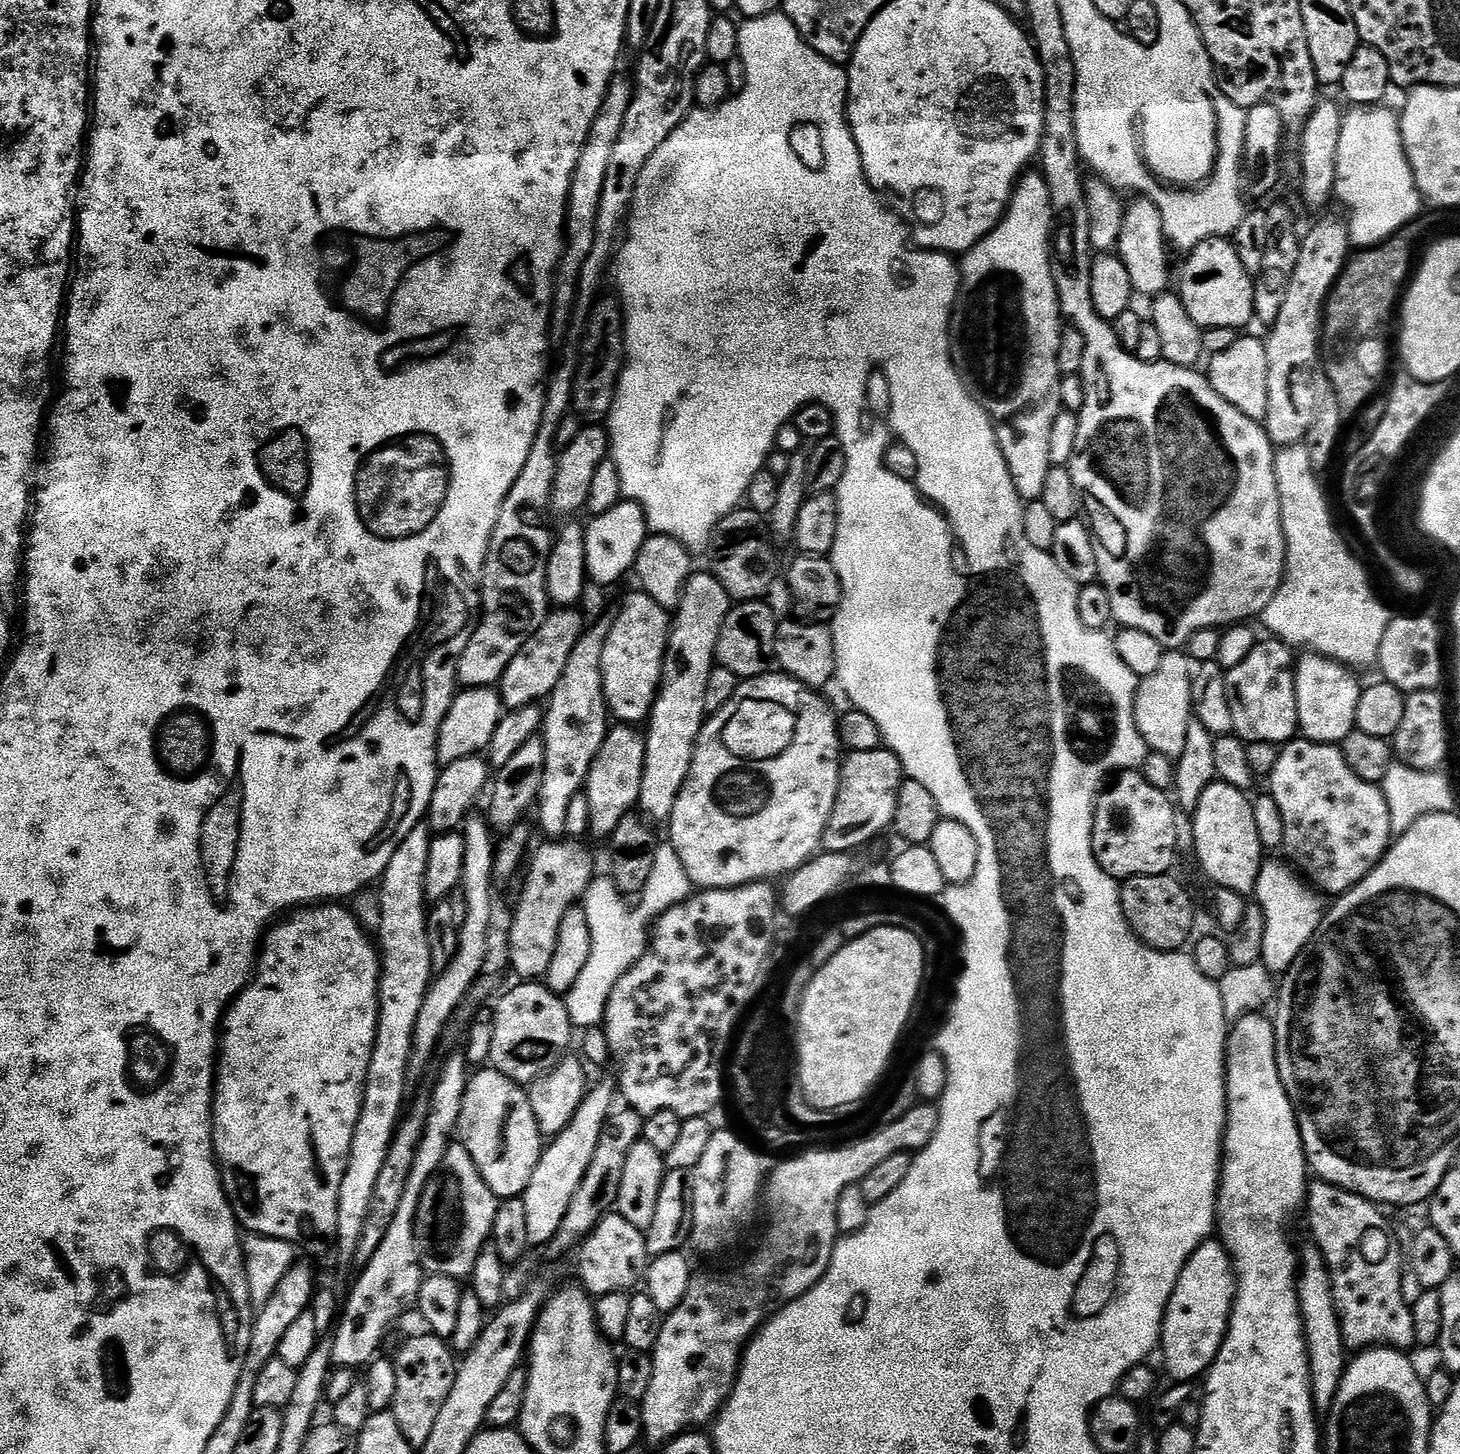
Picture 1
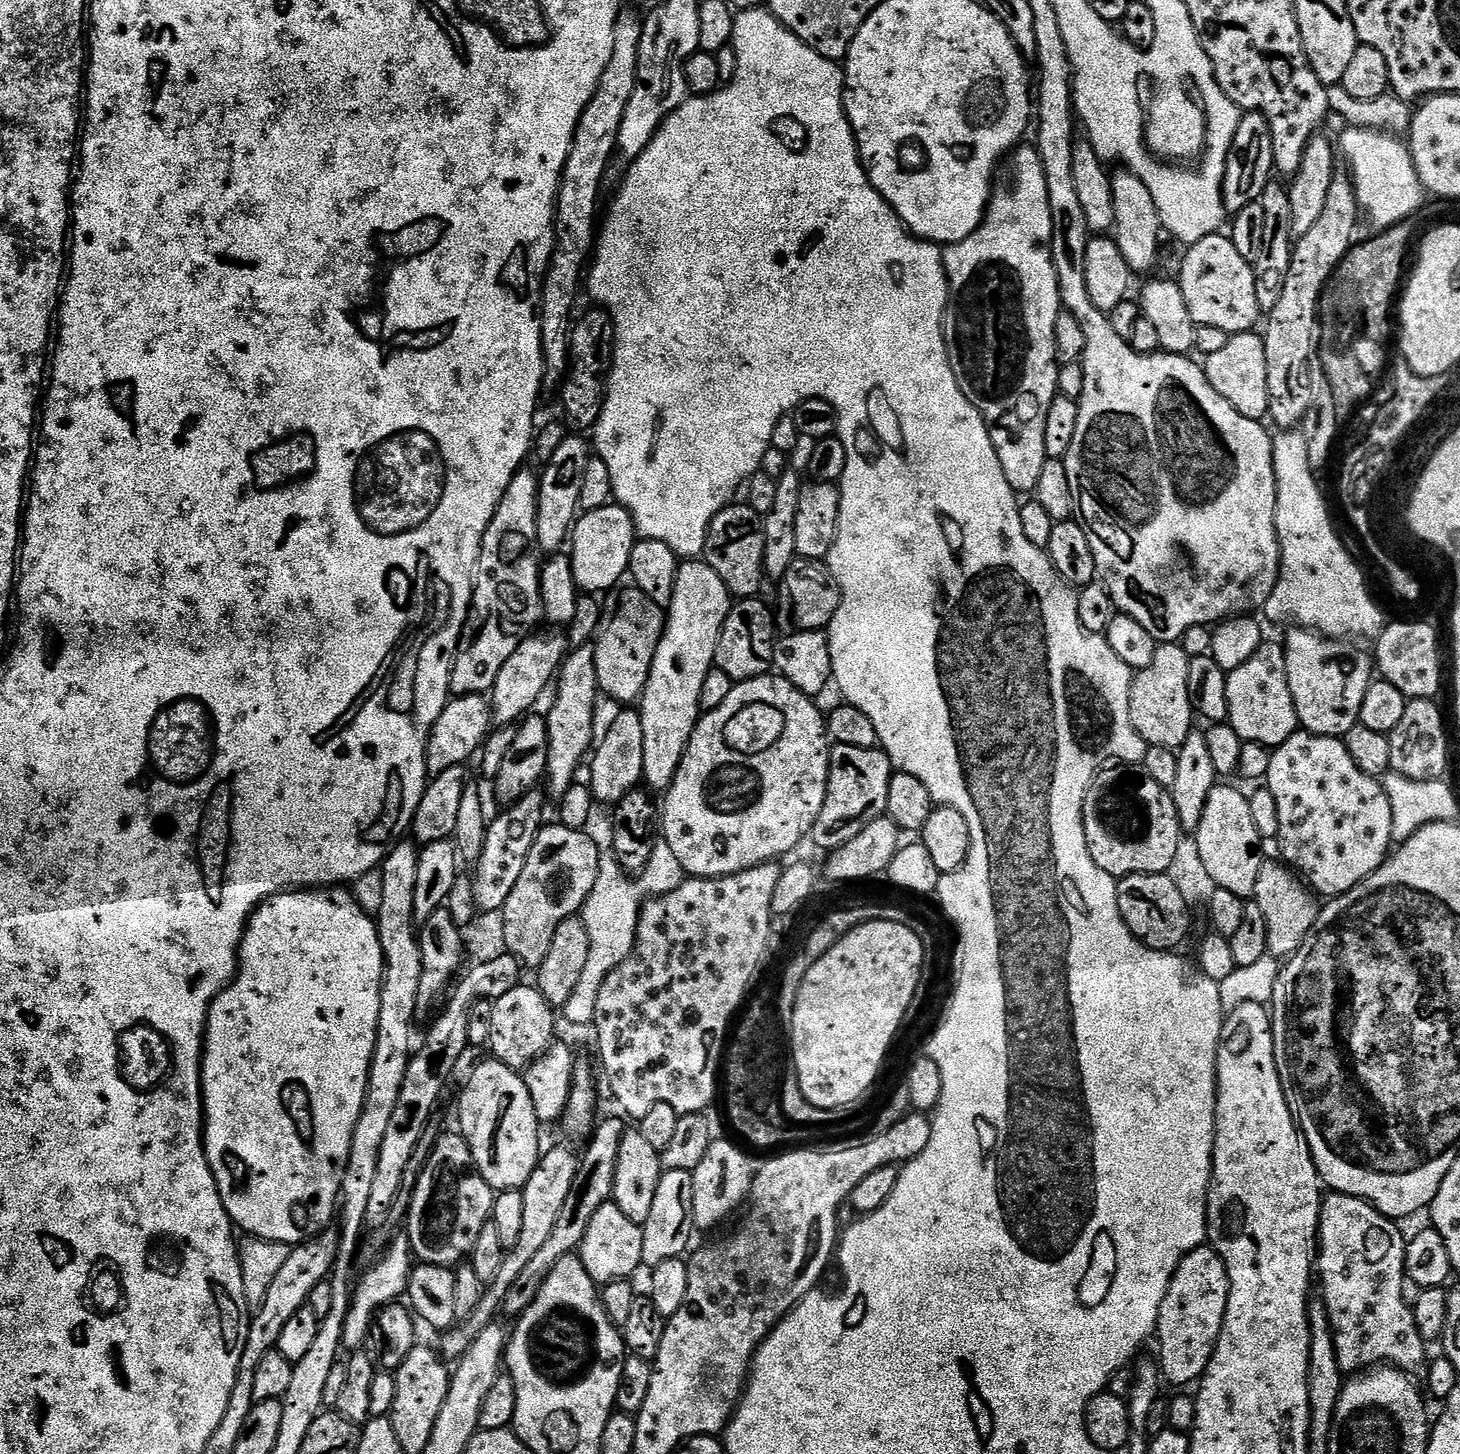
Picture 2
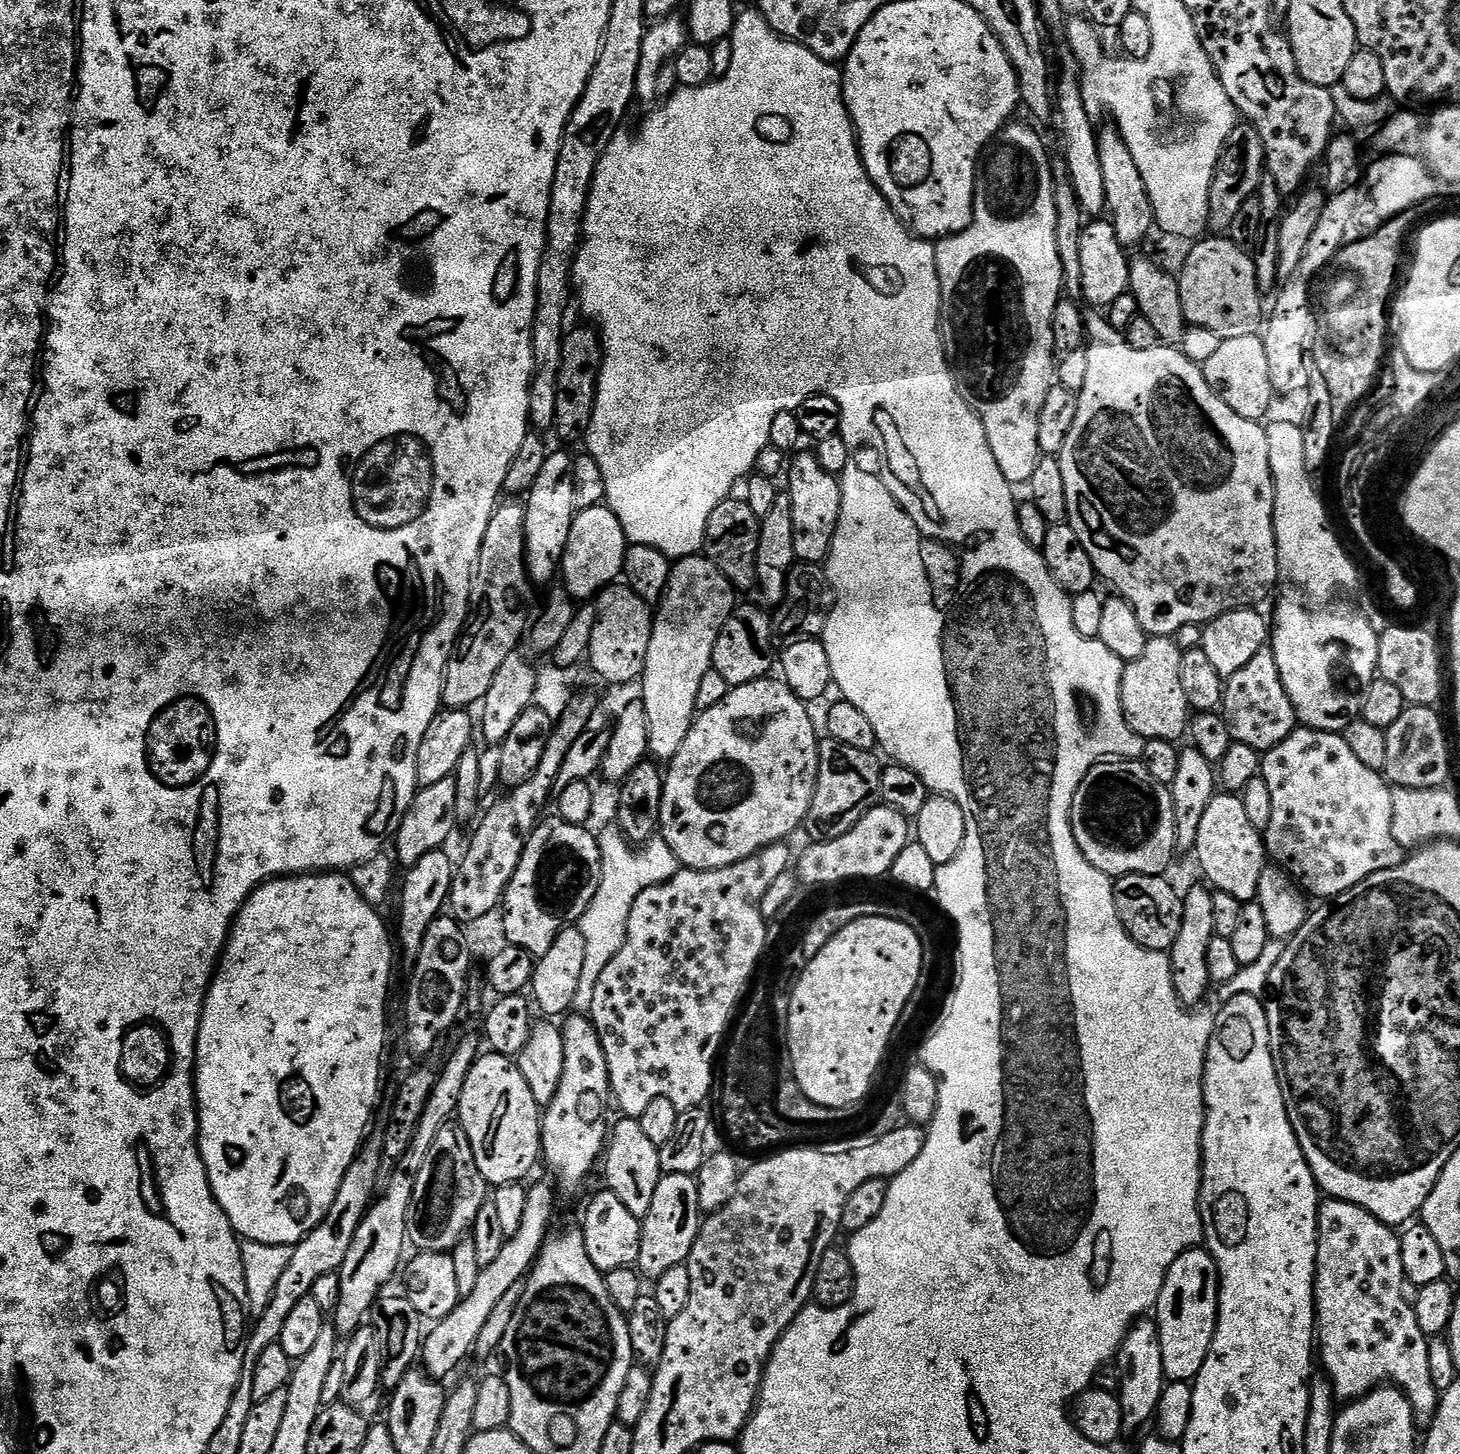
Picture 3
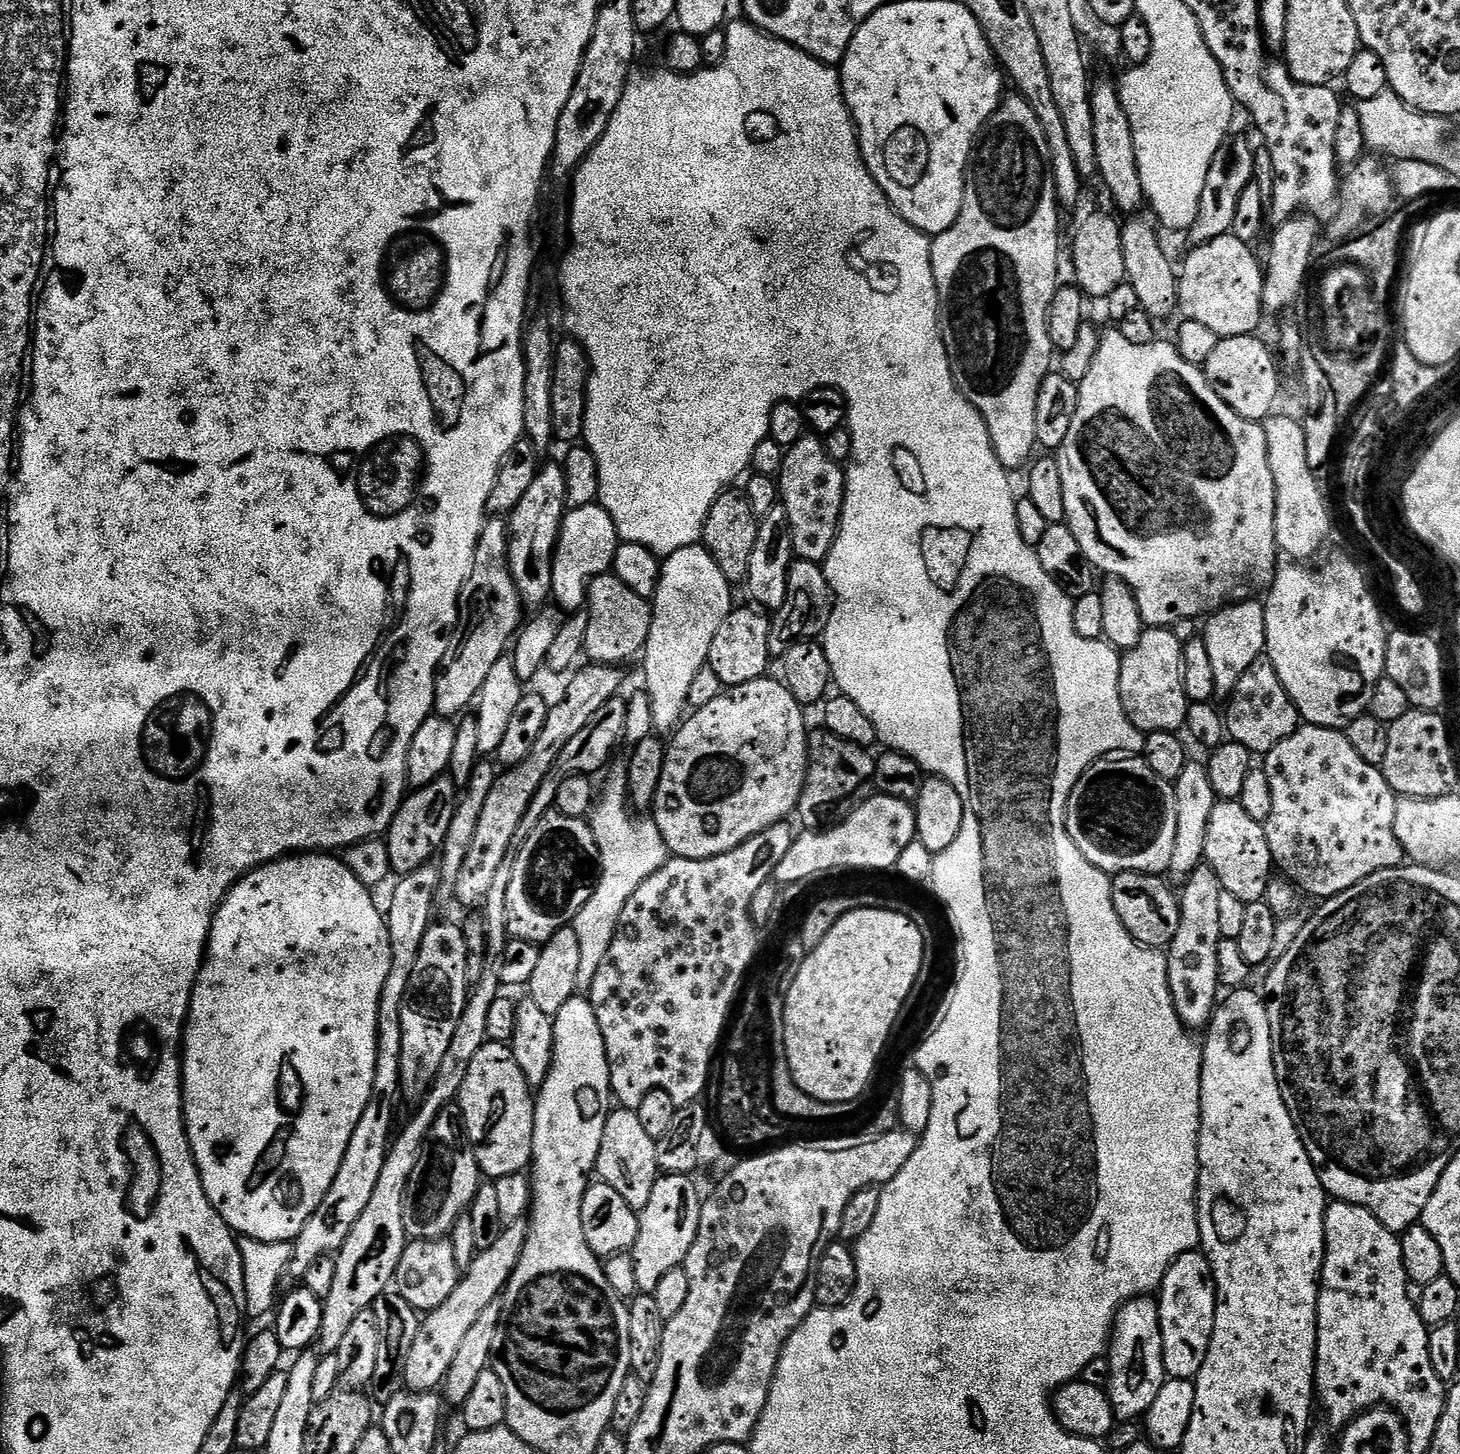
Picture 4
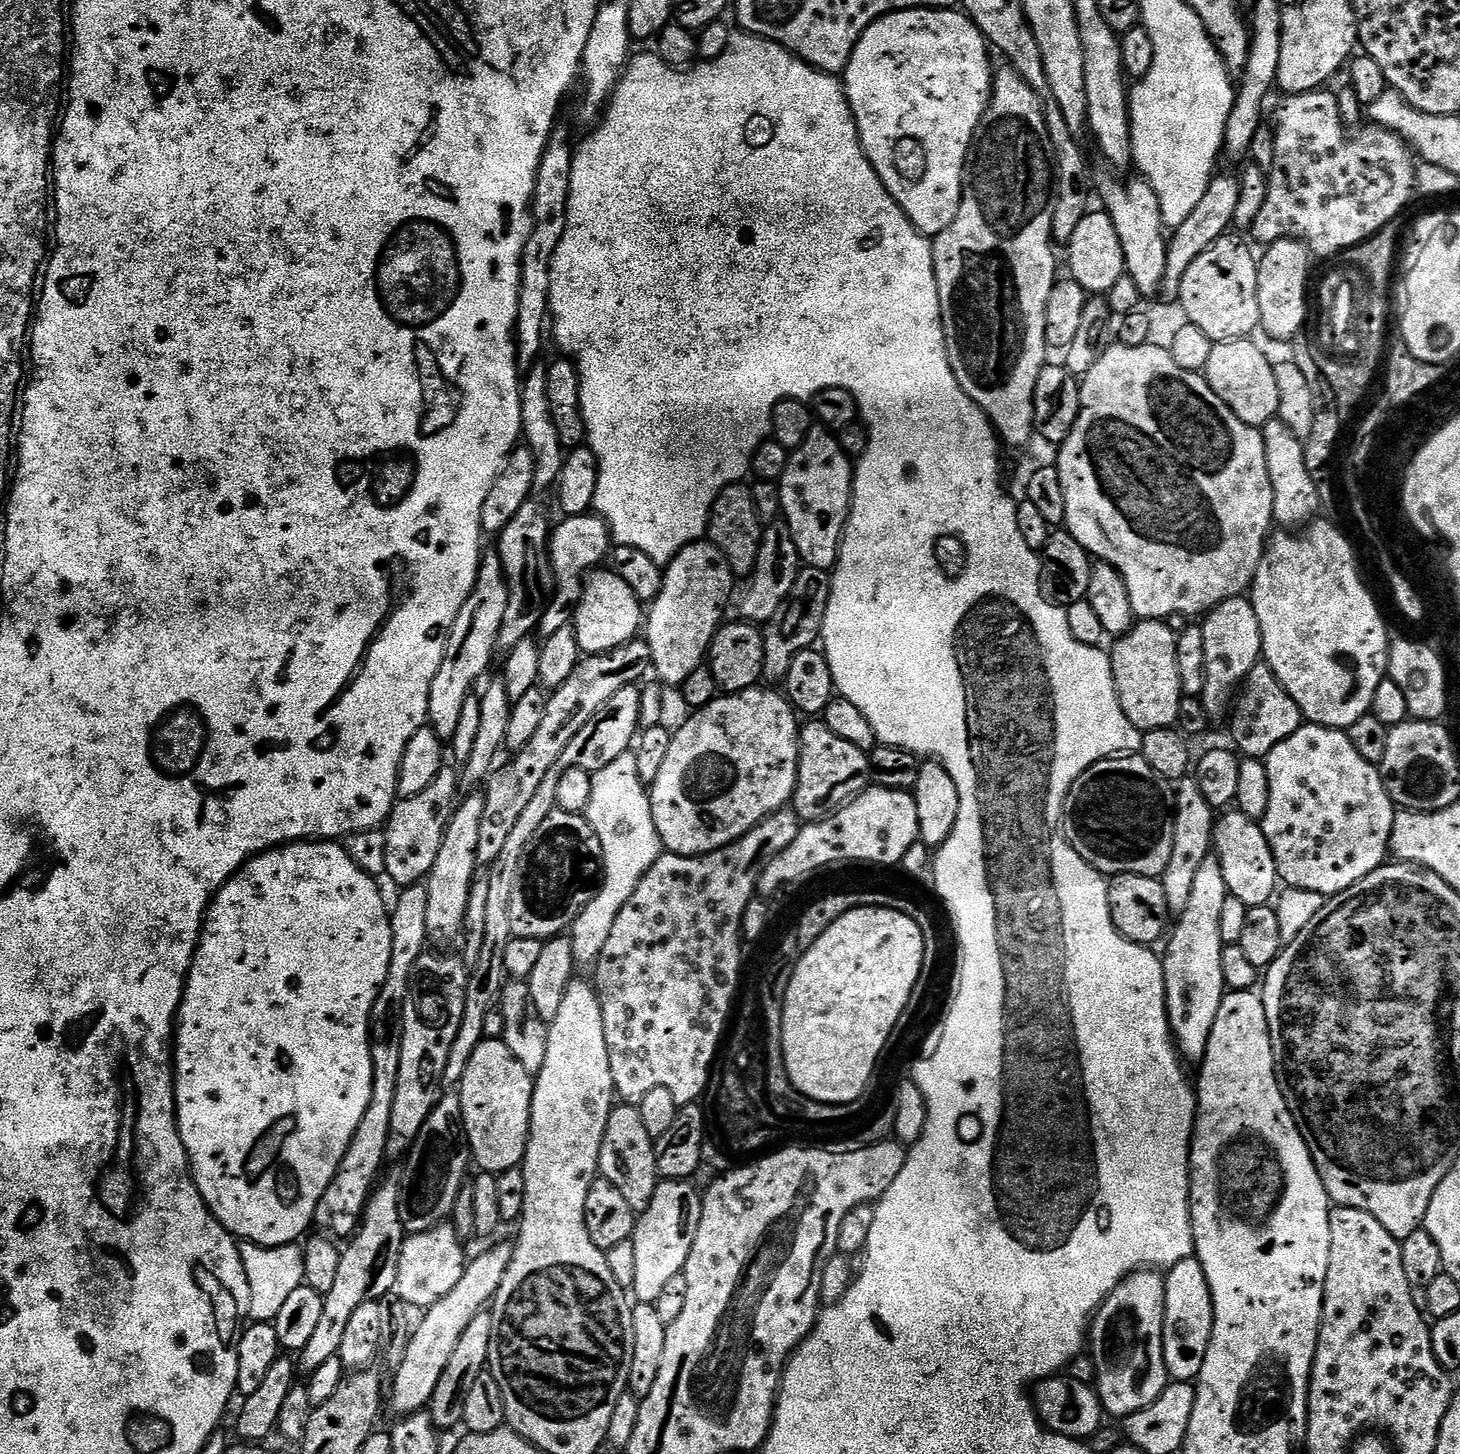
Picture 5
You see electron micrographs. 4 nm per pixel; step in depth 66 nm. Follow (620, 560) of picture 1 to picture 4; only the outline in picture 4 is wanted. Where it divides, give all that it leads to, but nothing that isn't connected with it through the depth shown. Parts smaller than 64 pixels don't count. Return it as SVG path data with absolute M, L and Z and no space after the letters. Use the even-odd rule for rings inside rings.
M600 503L572 508L565 515L560 527L560 541L556 543L556 557L552 562L553 597L557 601L565 600L568 604L575 600L583 601L588 585L613 571L612 563L621 543L610 514Z

